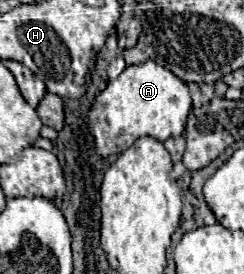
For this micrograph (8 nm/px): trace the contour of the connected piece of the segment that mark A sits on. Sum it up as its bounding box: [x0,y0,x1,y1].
[86,59,192,157]

